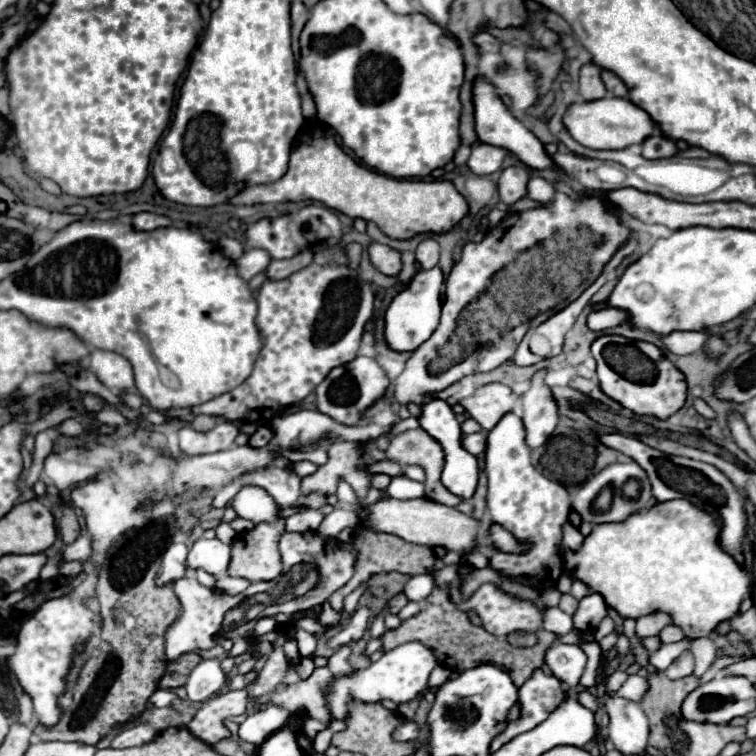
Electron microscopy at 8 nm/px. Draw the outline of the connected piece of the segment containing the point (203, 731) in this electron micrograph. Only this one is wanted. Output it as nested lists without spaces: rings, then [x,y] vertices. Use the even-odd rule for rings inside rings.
[[[247,686],[241,690],[229,690],[225,694],[215,694],[201,708],[193,714],[191,722],[187,724],[189,732],[207,744],[215,744],[223,738],[229,738],[229,730],[225,728],[223,720],[235,714],[245,712],[247,700]]]

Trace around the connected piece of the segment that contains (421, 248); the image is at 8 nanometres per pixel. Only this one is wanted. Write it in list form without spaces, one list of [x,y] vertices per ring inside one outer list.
[[[425,238],[419,246],[417,246],[417,250],[415,250],[415,256],[417,256],[417,262],[421,264],[421,268],[433,268],[433,266],[437,266],[437,262],[439,262],[439,244],[437,244],[437,240],[433,240],[433,238]]]

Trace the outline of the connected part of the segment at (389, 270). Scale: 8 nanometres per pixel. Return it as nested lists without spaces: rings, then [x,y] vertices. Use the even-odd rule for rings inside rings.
[[[373,242],[369,246],[369,256],[371,256],[373,266],[379,272],[387,274],[387,276],[395,276],[401,270],[401,256],[399,256],[399,252],[389,248],[389,246],[385,246],[385,244]]]

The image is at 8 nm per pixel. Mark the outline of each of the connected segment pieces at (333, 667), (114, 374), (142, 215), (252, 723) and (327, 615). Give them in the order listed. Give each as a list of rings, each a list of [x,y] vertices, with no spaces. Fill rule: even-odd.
[[[341,646],[341,648],[329,658],[327,668],[329,668],[331,672],[335,672],[335,674],[349,674],[349,672],[353,672],[353,668],[351,668],[349,662],[347,662],[347,656],[349,656],[349,654],[351,654],[349,646]]]
[[[97,348],[91,350],[89,368],[97,376],[97,380],[107,388],[133,388],[133,368],[129,360],[117,352],[105,352]]]
[[[139,212],[133,216],[133,226],[135,230],[155,230],[161,226],[171,226],[171,220],[167,216],[153,212]]]
[[[267,704],[265,708],[257,708],[239,724],[239,738],[249,744],[261,744],[269,734],[283,728],[287,718],[289,714],[283,706]]]
[[[325,602],[319,620],[321,620],[321,624],[323,624],[325,628],[327,628],[327,626],[337,626],[337,624],[341,622],[341,612],[335,612],[333,608],[329,608],[329,602]]]

